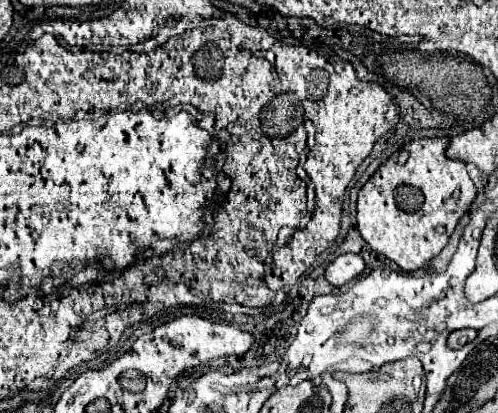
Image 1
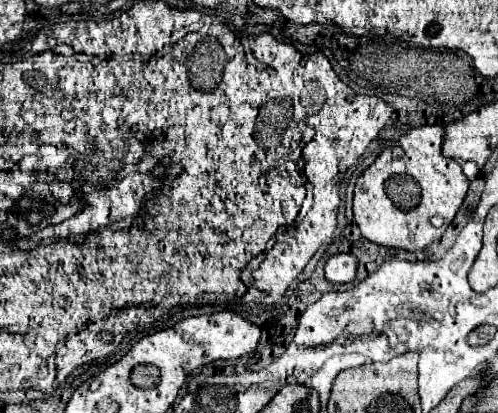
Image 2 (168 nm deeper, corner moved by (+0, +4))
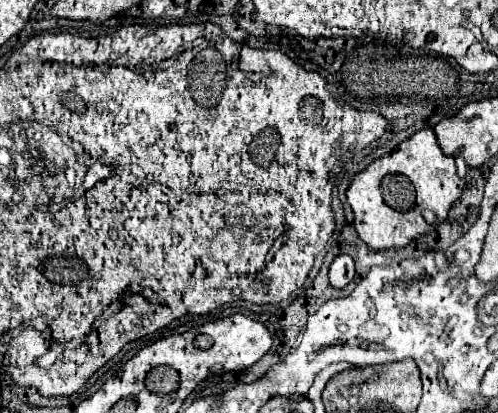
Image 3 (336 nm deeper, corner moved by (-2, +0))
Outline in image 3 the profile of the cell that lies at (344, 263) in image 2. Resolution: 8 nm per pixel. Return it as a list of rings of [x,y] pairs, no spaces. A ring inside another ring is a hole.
[[[338,255],[330,265],[330,285],[344,289],[354,279],[354,261],[350,255]]]

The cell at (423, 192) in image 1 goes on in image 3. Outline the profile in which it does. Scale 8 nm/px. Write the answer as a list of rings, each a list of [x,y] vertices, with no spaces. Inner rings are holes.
[[[422,129],[418,133],[414,133],[410,139],[402,141],[398,145],[396,151],[376,159],[374,163],[370,163],[362,173],[358,173],[348,191],[348,203],[354,211],[354,225],[358,231],[358,237],[374,251],[382,251],[382,249],[390,249],[390,247],[406,247],[408,243],[412,243],[416,237],[424,235],[430,231],[430,225],[424,217],[426,211],[432,211],[440,221],[444,221],[452,209],[452,205],[460,199],[462,191],[466,189],[466,181],[462,181],[456,175],[456,165],[454,165],[454,157],[448,157],[442,153],[434,131]]]

